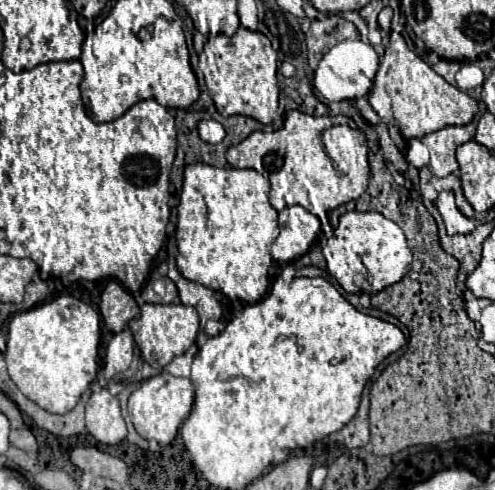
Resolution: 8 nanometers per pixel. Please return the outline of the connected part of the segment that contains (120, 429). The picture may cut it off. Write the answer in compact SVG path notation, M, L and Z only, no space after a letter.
M106 389L90 395L86 403L86 429L96 441L106 445L116 445L126 439L126 423L120 413L118 399Z

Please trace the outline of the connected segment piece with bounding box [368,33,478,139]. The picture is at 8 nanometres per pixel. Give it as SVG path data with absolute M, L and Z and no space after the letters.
M400 33L390 35L390 45L380 61L368 101L380 119L384 123L394 123L406 139L424 137L446 125L466 125L478 111L476 99L434 73L426 61L408 49Z

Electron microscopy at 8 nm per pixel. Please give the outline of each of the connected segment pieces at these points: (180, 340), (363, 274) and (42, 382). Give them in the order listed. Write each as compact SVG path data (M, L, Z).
M146 303L140 309L140 317L130 321L130 331L134 335L136 345L140 347L142 359L152 367L162 369L172 361L172 357L182 355L196 341L198 313L194 307L188 307L182 303L170 303L170 305Z
M348 211L340 217L338 229L334 229L327 219L321 219L321 229L328 239L322 249L328 263L328 273L340 283L346 293L378 293L384 287L398 283L410 269L412 251L406 245L402 229L376 211L356 213Z
M70 295L16 313L8 325L8 373L30 401L48 413L68 413L96 377L100 332L98 313Z

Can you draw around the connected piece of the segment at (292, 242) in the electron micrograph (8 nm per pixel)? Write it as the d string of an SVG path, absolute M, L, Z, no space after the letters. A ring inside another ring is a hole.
M300 205L286 207L278 217L280 235L272 243L272 257L280 263L288 263L304 255L316 240L320 231L320 221L316 215Z

